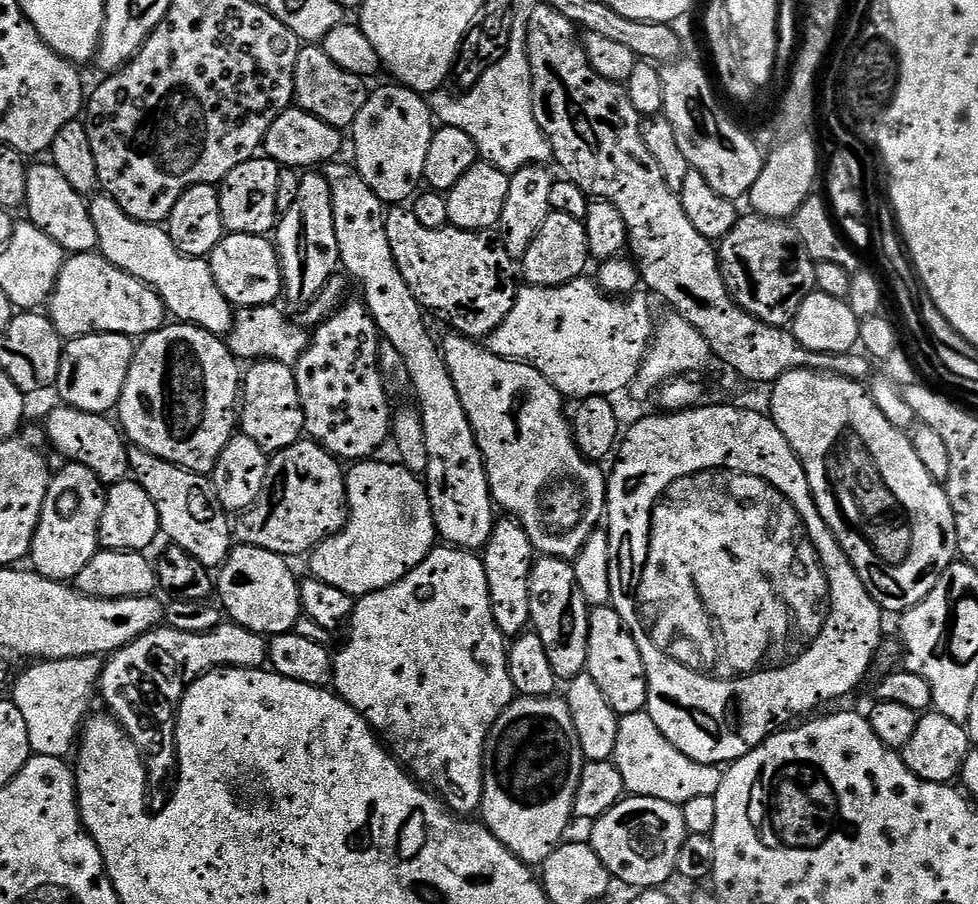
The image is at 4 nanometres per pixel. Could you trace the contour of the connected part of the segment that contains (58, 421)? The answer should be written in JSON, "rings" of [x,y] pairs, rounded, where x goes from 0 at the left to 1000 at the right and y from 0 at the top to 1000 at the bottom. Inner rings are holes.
{"rings":[[[60,449],[49,460],[47,468],[47,481],[49,490],[55,497],[58,496],[66,506],[66,510],[75,513],[83,513],[92,520],[108,538],[113,538],[122,531],[130,531],[133,527],[131,517],[131,497],[128,483],[124,475],[118,468],[110,466],[111,461],[96,456],[85,456],[79,451]]]}

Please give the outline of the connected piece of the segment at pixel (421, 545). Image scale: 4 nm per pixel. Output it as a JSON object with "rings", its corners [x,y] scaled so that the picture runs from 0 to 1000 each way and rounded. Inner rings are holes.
{"rings":[[[389,507],[369,509],[355,519],[354,530],[356,576],[347,591],[319,607],[318,636],[367,662],[419,635],[442,612],[448,594],[435,532],[412,513],[392,513]]]}

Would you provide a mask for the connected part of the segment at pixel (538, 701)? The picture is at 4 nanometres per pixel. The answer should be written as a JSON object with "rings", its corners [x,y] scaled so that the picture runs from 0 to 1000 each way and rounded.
{"rings":[[[572,769],[525,773],[519,784],[505,799],[495,826],[495,877],[489,895],[496,912],[521,940],[525,947],[541,958],[554,958],[570,935],[578,928],[581,910],[586,910],[587,883],[591,878],[591,865],[595,865],[595,852],[599,844],[595,821],[591,821],[591,808],[583,792],[580,773]]]}

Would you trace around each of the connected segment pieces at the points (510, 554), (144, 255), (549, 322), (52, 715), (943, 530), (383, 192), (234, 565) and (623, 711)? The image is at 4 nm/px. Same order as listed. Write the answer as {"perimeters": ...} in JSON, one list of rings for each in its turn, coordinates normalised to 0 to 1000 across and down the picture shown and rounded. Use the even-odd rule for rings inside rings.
{"perimeters":[[[[527,573],[508,574],[503,581],[499,603],[493,607],[497,631],[497,644],[501,648],[501,670],[505,675],[505,688],[517,706],[527,706],[541,698],[542,635],[546,623],[546,607],[538,586]]],[[[105,215],[93,218],[90,227],[96,246],[96,259],[102,282],[117,294],[152,314],[166,330],[169,342],[176,345],[181,355],[197,358],[215,369],[232,373],[239,353],[239,337],[223,321],[219,312],[216,291],[202,283],[187,283],[178,272],[171,251],[146,248],[135,243],[123,231],[117,219]]],[[[594,308],[584,310],[575,316],[566,316],[565,319],[546,319],[536,316],[529,322],[528,333],[521,343],[521,347],[517,347],[517,352],[513,356],[513,361],[509,361],[509,365],[505,365],[497,373],[497,384],[499,388],[507,394],[512,394],[518,398],[528,398],[531,403],[540,403],[546,409],[550,409],[550,414],[554,414],[554,418],[561,420],[565,427],[570,429],[574,438],[584,440],[586,444],[592,445],[603,440],[604,438],[620,438],[628,435],[628,433],[637,429],[645,430],[646,420],[652,414],[654,403],[658,398],[658,393],[663,389],[663,382],[667,379],[669,371],[669,353],[667,354],[667,341],[658,332],[646,332],[650,330],[627,330],[623,324],[613,317],[608,309]]],[[[85,726],[43,730],[34,736],[21,748],[19,744],[15,749],[10,761],[10,773],[18,781],[27,798],[27,812],[31,812],[31,825],[36,835],[73,837],[80,823],[80,811],[91,791],[90,778],[93,777],[94,769],[99,769],[106,730],[101,726]]],[[[817,407],[800,414],[800,418],[796,418],[788,426],[787,433],[789,433],[789,452],[787,452],[789,466],[796,471],[796,476],[800,476],[804,489],[808,489],[808,493],[816,502],[824,520],[824,529],[828,533],[828,542],[832,546],[832,555],[836,564],[840,573],[845,573],[845,582],[853,586],[853,595],[857,595],[861,608],[865,608],[865,617],[873,622],[873,631],[877,631],[877,639],[881,639],[885,653],[890,653],[890,657],[899,666],[901,674],[908,679],[911,677],[923,679],[939,666],[943,666],[947,657],[955,653],[959,639],[963,639],[963,635],[979,618],[978,579],[975,577],[975,564],[971,560],[969,548],[965,545],[964,534],[958,533],[951,524],[951,520],[943,515],[939,502],[935,502],[935,493],[929,479],[916,475],[910,469],[909,463],[895,448],[891,433],[878,420],[866,420],[846,412],[832,412],[828,407]]],[[[397,91],[385,102],[384,98],[377,101],[375,113],[366,122],[366,131],[359,139],[358,164],[360,159],[364,167],[362,185],[394,228],[409,228],[420,222],[434,198],[436,166],[440,166],[444,145],[444,124],[434,111],[437,110],[430,103]]],[[[242,601],[219,637],[219,655],[232,685],[271,706],[300,698],[309,686],[307,642],[294,624],[291,616],[276,608]]],[[[625,670],[605,673],[601,679],[601,737],[599,746],[611,754],[620,777],[629,785],[631,792],[652,790],[663,781],[663,756],[661,754],[661,737],[656,737],[656,723],[652,723],[652,715],[644,697],[632,684]]]]}

